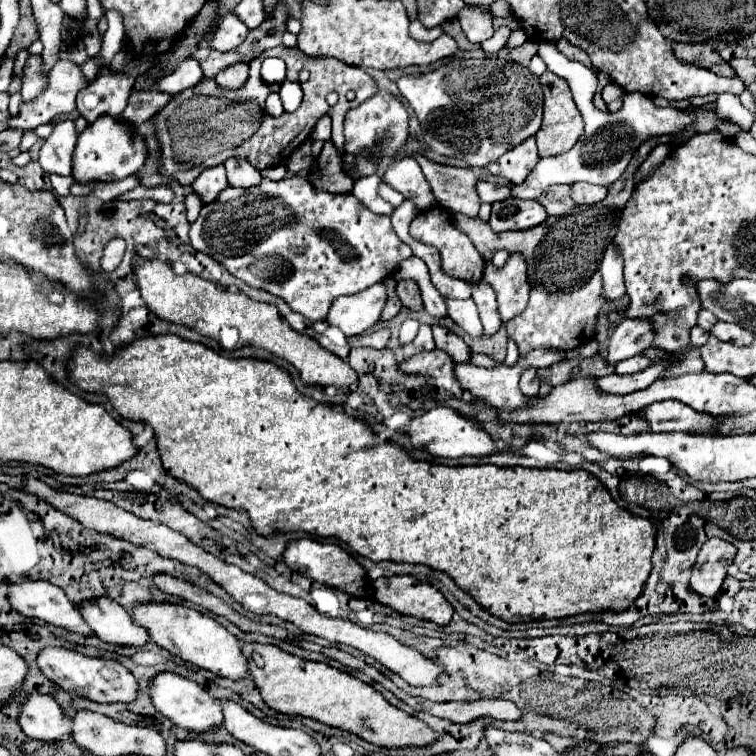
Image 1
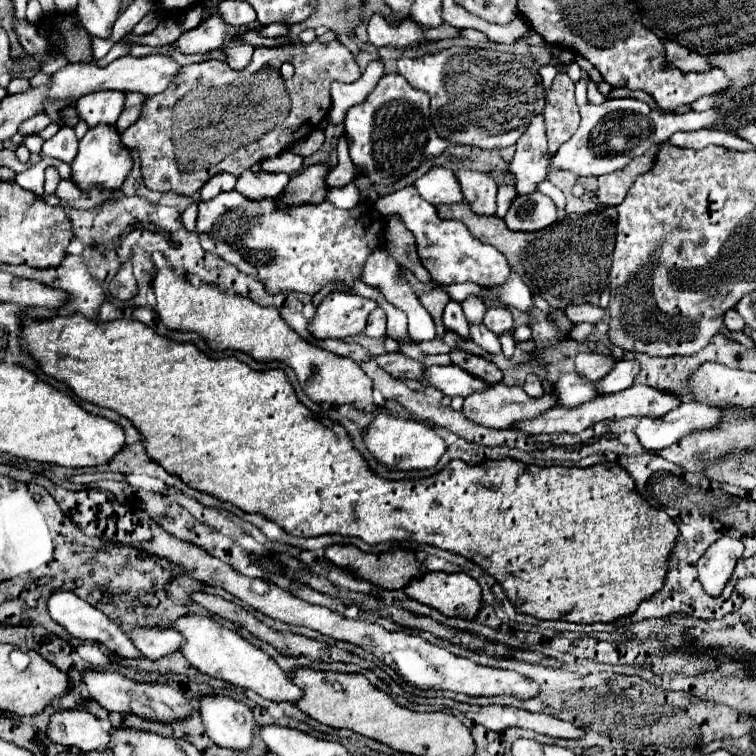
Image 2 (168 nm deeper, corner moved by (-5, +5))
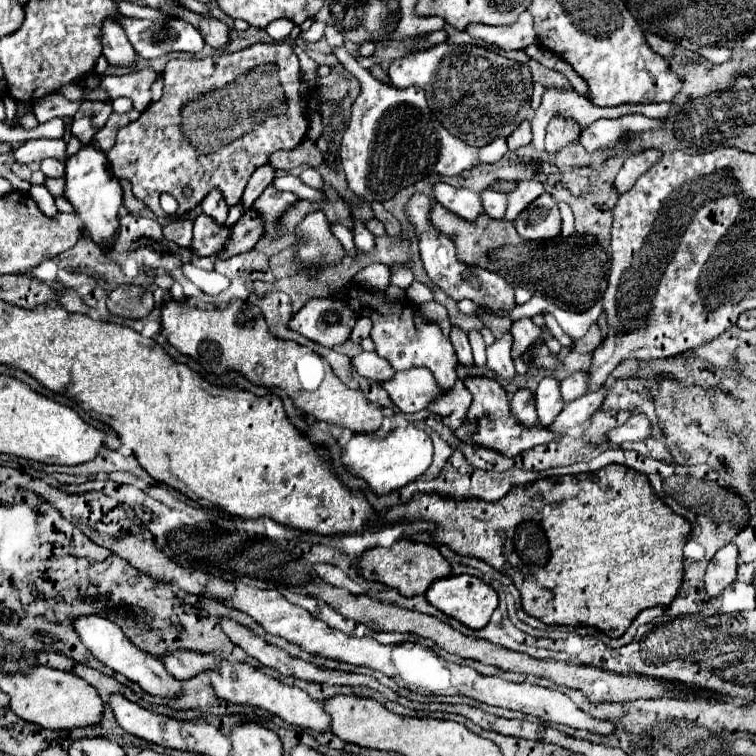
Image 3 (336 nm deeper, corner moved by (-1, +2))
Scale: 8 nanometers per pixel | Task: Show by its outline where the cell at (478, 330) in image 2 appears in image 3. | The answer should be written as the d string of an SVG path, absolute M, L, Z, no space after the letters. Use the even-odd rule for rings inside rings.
M504 335L504 339L498 339L494 345L486 347L486 365L488 369L492 369L494 373L506 377L506 379L514 379L516 371L512 367L512 335Z

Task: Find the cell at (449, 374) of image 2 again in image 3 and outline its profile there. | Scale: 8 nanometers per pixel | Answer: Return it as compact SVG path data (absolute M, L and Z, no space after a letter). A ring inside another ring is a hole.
M414 367L406 371L398 371L394 379L382 383L394 405L404 413L416 413L422 409L430 409L434 399L444 393L436 383L434 375L428 369Z

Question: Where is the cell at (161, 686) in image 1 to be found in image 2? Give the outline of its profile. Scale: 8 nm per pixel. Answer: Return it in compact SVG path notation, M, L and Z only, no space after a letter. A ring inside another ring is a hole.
M202 696L198 704L206 734L220 748L248 750L252 746L256 720L246 704L226 696Z

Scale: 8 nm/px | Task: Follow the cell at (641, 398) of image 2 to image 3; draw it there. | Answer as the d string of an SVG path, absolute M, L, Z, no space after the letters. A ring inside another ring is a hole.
M466 377L464 387L472 393L474 403L468 411L468 419L462 423L462 427L456 429L458 439L468 441L468 443L476 443L476 445L482 445L482 447L496 449L506 457L514 457L514 455L518 455L526 449L532 449L540 443L550 443L550 441L560 437L556 431L550 431L550 427L542 427L542 425L526 427L526 425L518 423L514 413L510 411L506 391L496 379L492 379L492 377Z

